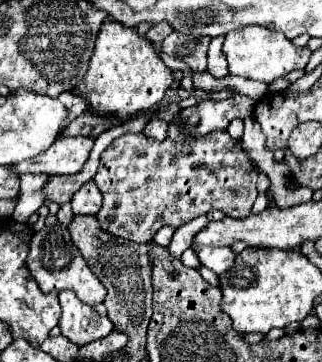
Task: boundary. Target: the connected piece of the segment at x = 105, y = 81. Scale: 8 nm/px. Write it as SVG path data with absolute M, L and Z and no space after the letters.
M105 22L95 42L87 78L79 82L73 92L85 98L91 110L99 114L119 114L123 120L127 120L131 114L149 110L163 100L165 90L175 80L171 78L171 74L173 70L165 66L155 44L151 44L149 38L141 36L137 28L127 28L117 22Z

